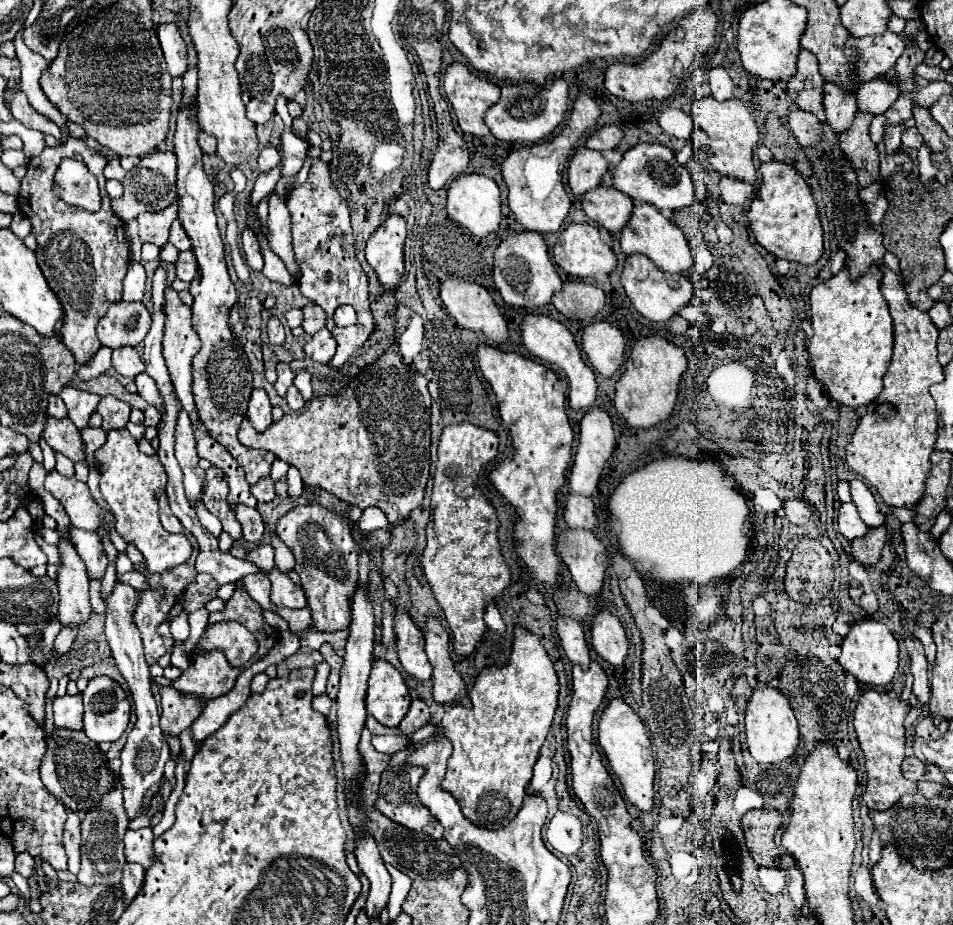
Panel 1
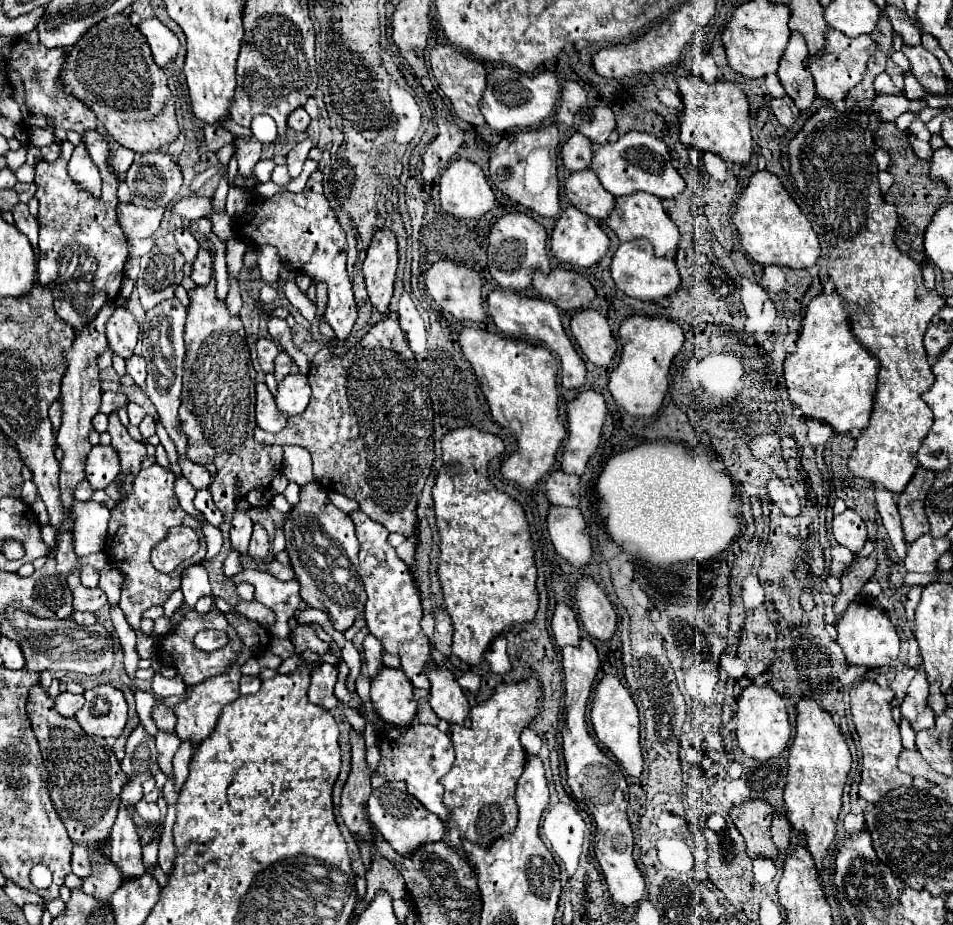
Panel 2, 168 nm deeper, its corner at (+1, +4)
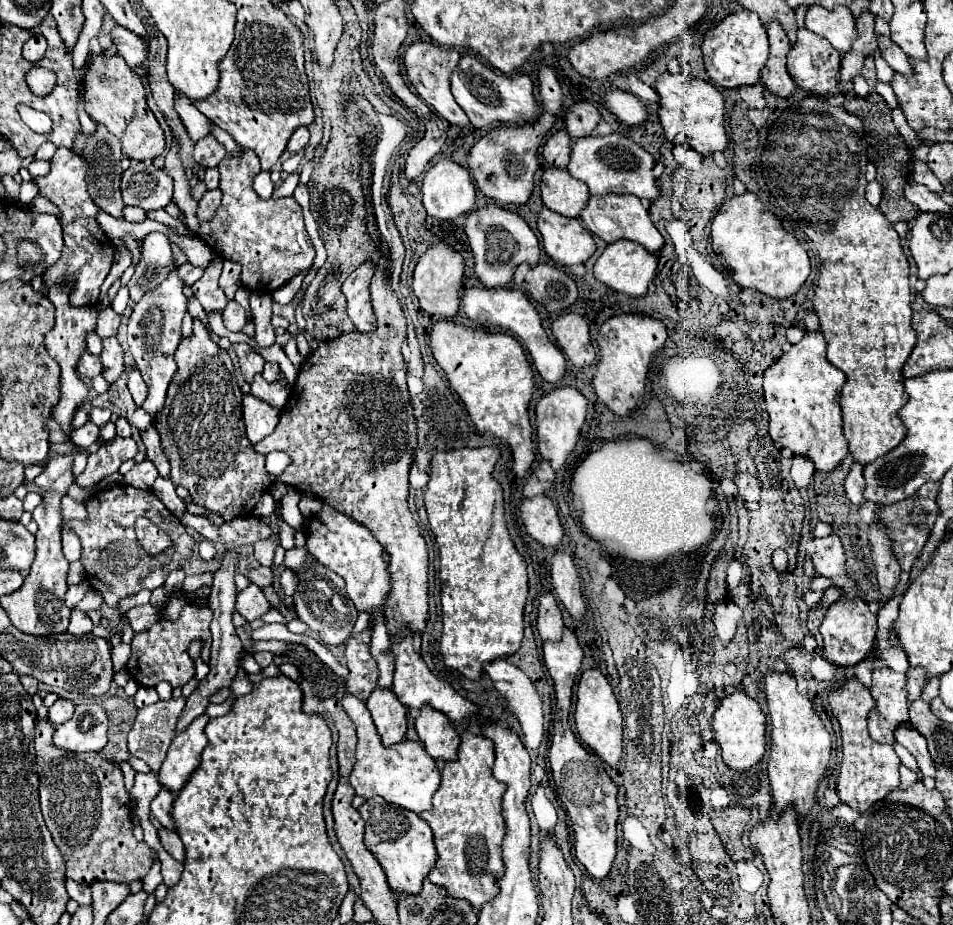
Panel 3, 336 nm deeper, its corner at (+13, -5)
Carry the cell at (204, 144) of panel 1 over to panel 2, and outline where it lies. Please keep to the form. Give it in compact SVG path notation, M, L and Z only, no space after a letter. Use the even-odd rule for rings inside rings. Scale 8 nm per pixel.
M207 125L205 127L205 143L207 143L209 151L213 151L213 153L217 153L223 145L231 145L233 139L235 137L227 129L223 129L219 125Z

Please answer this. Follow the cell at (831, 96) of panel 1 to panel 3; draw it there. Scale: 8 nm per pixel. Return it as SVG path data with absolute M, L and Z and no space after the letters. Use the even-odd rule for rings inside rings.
M799 28L797 32L797 44L787 54L787 70L789 76L795 80L799 88L803 88L811 96L827 96L837 90L839 84L839 70L841 70L841 52L835 52L827 40L821 36L815 36L807 28Z

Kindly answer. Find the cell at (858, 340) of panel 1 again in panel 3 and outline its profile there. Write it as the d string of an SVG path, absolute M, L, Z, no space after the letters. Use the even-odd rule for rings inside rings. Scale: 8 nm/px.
M821 330L805 332L803 340L791 346L781 358L765 370L763 394L769 412L769 434L773 442L789 448L793 454L809 456L817 470L833 470L847 456L847 440L843 434L839 392L847 376L835 368L825 356L825 340Z

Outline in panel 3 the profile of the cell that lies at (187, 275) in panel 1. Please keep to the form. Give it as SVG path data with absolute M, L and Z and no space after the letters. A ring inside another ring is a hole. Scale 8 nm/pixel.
M215 256L211 260L211 264L205 268L203 276L191 286L193 296L201 302L201 306L211 312L211 310L223 310L227 304L227 298L223 294L223 290L219 288L219 276L223 270L223 260L219 256Z

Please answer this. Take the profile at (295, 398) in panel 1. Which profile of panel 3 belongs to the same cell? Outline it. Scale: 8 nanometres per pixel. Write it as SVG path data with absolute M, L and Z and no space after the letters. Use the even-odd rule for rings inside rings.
M261 374L255 376L253 384L251 384L251 394L263 402L267 402L269 406L275 408L285 408L287 404L287 396L291 392L291 384L283 384L283 382L267 382Z

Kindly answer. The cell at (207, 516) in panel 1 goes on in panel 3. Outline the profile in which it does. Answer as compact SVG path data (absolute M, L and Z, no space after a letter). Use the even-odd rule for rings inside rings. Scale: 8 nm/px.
M137 408L135 410L135 414L133 414L133 420L131 420L135 426L137 426L137 430L141 432L143 428L149 428L151 426L151 416L143 410L143 408Z

